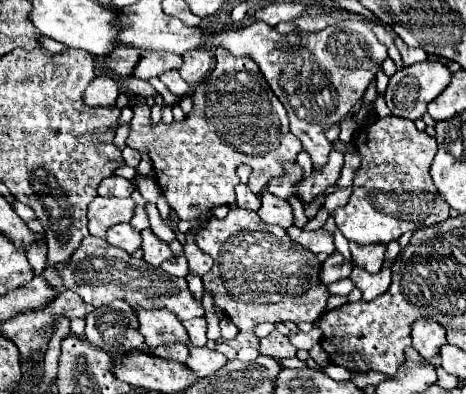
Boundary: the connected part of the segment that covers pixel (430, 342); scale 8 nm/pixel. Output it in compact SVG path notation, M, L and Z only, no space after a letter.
M419 317L411 325L411 339L413 349L427 361L439 363L439 347L445 343L445 329L435 319Z

